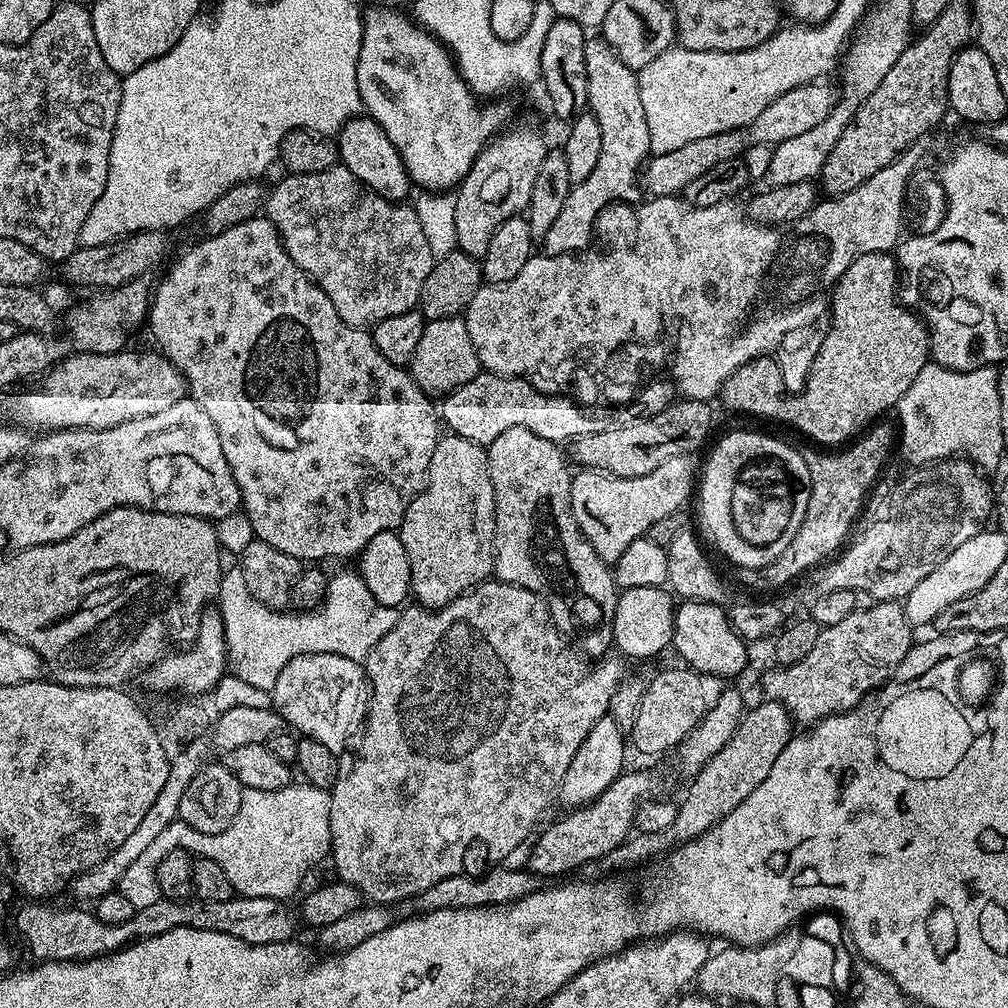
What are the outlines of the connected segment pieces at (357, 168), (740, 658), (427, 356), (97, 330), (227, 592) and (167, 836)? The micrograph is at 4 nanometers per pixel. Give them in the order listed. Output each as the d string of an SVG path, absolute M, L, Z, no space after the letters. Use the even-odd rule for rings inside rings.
M361 114L348 120L338 133L338 160L343 167L354 174L372 192L393 202L404 202L409 198L410 181L408 171L390 138L386 138L386 130L378 126L378 122L367 114Z
M699 600L677 603L671 647L687 667L705 677L736 676L748 664L749 645L732 629L727 611L719 604L701 604Z
M460 316L427 321L422 338L418 341L418 350L414 350L410 371L416 385L436 398L461 388L475 376L481 375L480 359L474 350L474 342L470 342L466 322Z
M147 279L131 280L121 288L97 291L85 304L68 312L68 336L72 339L73 349L82 352L110 354L121 351L128 340L128 331L135 324L143 325L148 318L150 307L150 284Z
M239 566L223 569L218 611L220 621L224 623L224 641L228 651L227 671L250 686L256 686L258 690L269 693L278 674L282 674L282 666L286 666L290 658L298 658L302 654L338 654L342 658L350 658L357 662L367 660L370 650L374 650L374 646L378 646L378 642L382 642L382 638L390 634L390 630L396 625L398 615L397 609L387 608L376 601L374 594L370 594L366 582L356 570L333 575L328 581L328 593L325 594L324 600L319 608L313 608L311 612L267 608L250 594L250 590L246 590L246 582L242 578Z
M293 782L278 790L250 790L244 789L242 802L238 806L238 814L234 814L234 822L226 826L218 834L202 834L191 828L185 820L176 819L158 834L158 838L139 858L127 867L126 874L122 874L118 890L126 894L128 901L133 903L136 910L145 909L159 900L160 893L156 883L156 868L168 852L176 848L184 848L189 854L197 857L205 856L218 866L222 866L226 878L230 878L230 886L236 896L249 896L250 898L268 898L287 901L300 888L304 875L330 852L332 835L330 834L330 802L331 795L323 788L316 788L307 782Z

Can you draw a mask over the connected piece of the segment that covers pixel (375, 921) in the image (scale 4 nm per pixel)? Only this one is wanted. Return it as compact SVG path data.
M494 868L482 876L468 876L463 872L458 875L451 875L441 882L436 882L430 886L429 890L424 890L417 896L407 896L406 899L399 900L393 906L385 904L364 904L358 911L346 914L345 918L338 918L330 926L326 926L319 931L318 936L330 952L341 952L353 948L359 942L364 942L374 934L381 933L390 925L394 924L396 918L417 912L433 912L438 909L448 908L479 908L488 904L507 904L513 900L519 900L530 893L537 892L545 887L545 877L529 872L527 869L512 870L510 868Z

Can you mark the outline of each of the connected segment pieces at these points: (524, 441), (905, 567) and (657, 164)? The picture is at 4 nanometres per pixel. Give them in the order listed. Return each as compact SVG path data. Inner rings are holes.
M522 426L502 430L502 434L494 438L494 442L486 445L488 469L496 503L496 539L492 567L495 579L504 580L507 584L513 584L518 580L540 580L532 582L528 589L544 599L544 603L548 605L548 615L551 616L557 632L575 641L579 651L583 653L596 632L612 628L611 620L614 618L618 589L615 580L612 579L612 568L601 562L594 546L590 546L590 542L582 534L578 522L574 522L570 506L573 473L568 472L569 461L566 456L564 461L560 450L562 448L559 443L546 441L530 430L523 429ZM582 602L590 602L592 606L596 606L596 618L590 620L582 616L580 612Z
M949 458L915 469L913 476L905 475L893 485L892 495L881 499L870 512L862 512L850 543L827 565L823 591L866 590L878 602L903 601L943 560L950 558L966 538L974 538L989 523L994 512L994 492L983 480L981 469L967 458Z
M817 82L815 84L803 84L797 88L786 90L758 118L743 128L732 128L729 132L719 132L717 136L698 138L678 150L670 150L661 156L653 155L645 163L642 169L642 188L649 197L654 196L680 196L694 178L706 174L720 160L735 160L743 157L748 143L768 144L775 146L782 142L811 130L818 123L831 114L832 108L838 101L838 92L828 85L828 82Z

